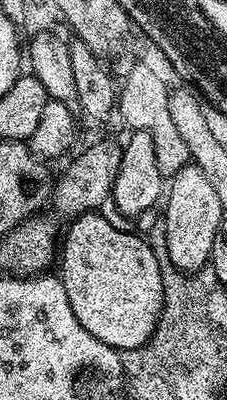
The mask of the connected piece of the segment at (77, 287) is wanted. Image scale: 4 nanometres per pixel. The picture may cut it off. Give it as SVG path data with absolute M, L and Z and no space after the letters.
M88 213L72 218L67 231L67 256L63 259L61 278L69 293L69 305L73 305L73 315L97 341L114 347L122 353L132 351L151 340L155 326L159 324L159 314L163 311L163 274L161 259L155 254L154 246L146 243L131 231L114 227L103 213Z

